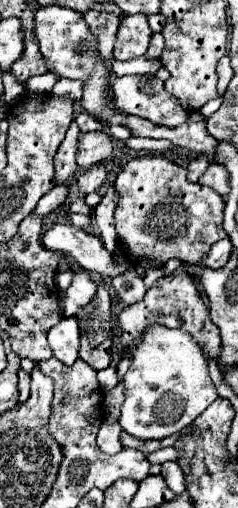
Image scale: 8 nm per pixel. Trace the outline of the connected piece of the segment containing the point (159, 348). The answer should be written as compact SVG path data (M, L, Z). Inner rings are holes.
M148 326L142 342L132 348L132 364L124 376L124 386L126 400L118 422L124 432L142 440L160 440L180 432L218 398L200 346L186 332L164 326Z

